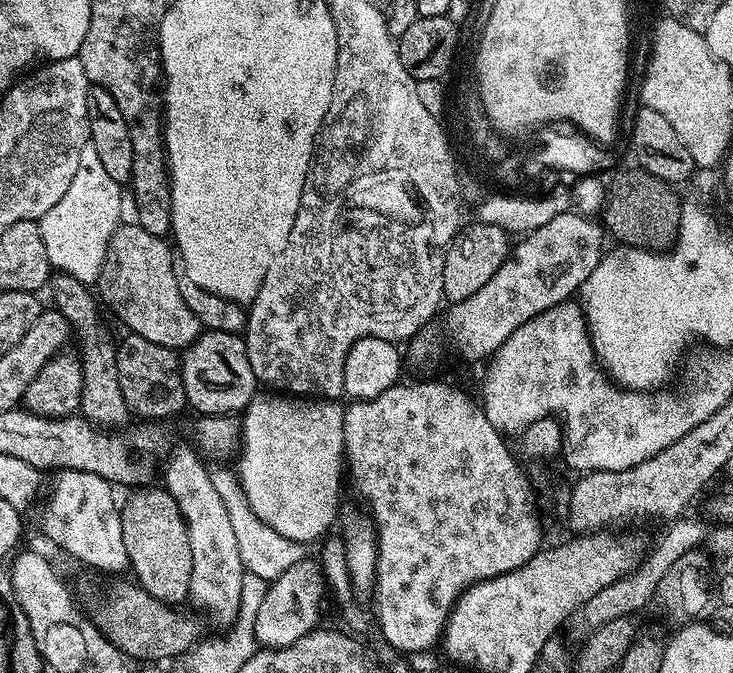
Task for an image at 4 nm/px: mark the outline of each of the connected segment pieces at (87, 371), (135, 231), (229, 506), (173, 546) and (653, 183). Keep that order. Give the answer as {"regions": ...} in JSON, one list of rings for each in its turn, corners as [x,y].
{"regions":[[[[58,276],[53,279],[53,307],[69,322],[73,335],[78,338],[76,346],[83,368],[83,388],[80,395],[81,415],[93,424],[103,428],[120,428],[130,418],[128,404],[122,396],[118,382],[116,344],[110,340],[107,328],[102,322],[99,301],[85,283],[72,277]]],[[[121,223],[108,244],[107,257],[96,281],[96,290],[98,288],[97,293],[104,304],[106,302],[114,306],[115,312],[133,335],[144,337],[150,342],[158,342],[173,350],[183,350],[200,336],[202,325],[182,298],[177,282],[179,273],[176,258],[171,245],[166,243],[168,242],[163,237],[147,233],[138,223]]],[[[224,472],[215,477],[216,489],[226,506],[226,514],[230,514],[230,527],[234,529],[234,539],[238,542],[238,554],[244,563],[244,571],[247,575],[255,576],[257,581],[271,582],[277,580],[290,566],[294,566],[299,560],[309,555],[310,548],[306,544],[296,544],[293,540],[282,538],[270,526],[266,526],[254,514],[254,510],[248,505],[244,491],[239,483]]],[[[163,486],[144,488],[136,492],[120,508],[122,542],[126,542],[128,566],[135,583],[144,588],[146,594],[161,600],[163,604],[180,606],[189,599],[192,555],[188,538],[188,527],[178,510],[178,502]]],[[[632,166],[629,172],[620,172],[616,176],[616,181],[610,184],[606,192],[606,199],[602,209],[602,223],[607,235],[612,236],[621,245],[629,248],[648,248],[651,252],[671,249],[680,225],[680,210],[682,200],[676,197],[677,189],[673,185],[667,184],[664,180],[654,178],[649,172]]]]}

